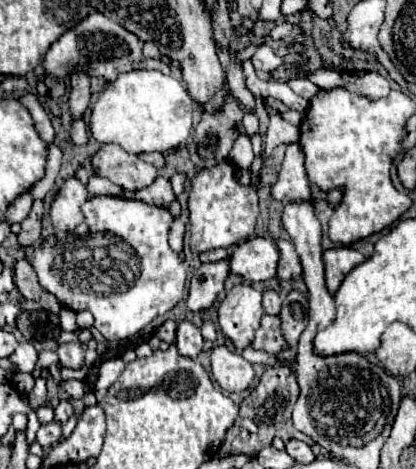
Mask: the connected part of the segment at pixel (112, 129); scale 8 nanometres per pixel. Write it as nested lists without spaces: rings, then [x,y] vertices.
[[[129,71],[107,83],[95,107],[89,106],[83,115],[87,127],[99,143],[119,143],[127,153],[171,153],[187,143],[191,133],[193,101],[181,81],[161,71]]]

